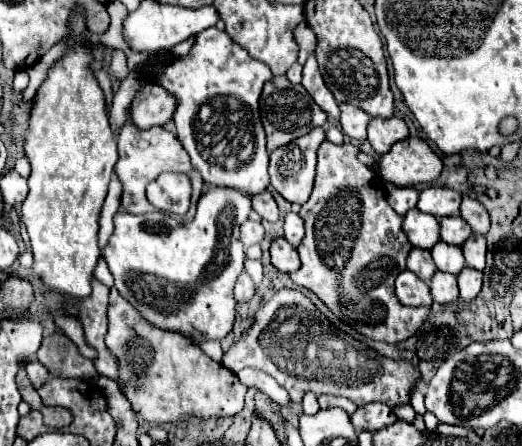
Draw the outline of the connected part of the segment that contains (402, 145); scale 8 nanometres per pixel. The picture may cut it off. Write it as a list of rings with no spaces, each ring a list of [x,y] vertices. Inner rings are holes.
[[[405,138],[391,146],[387,154],[381,156],[379,172],[395,186],[429,184],[439,178],[443,168],[441,158],[429,148],[421,138]]]

